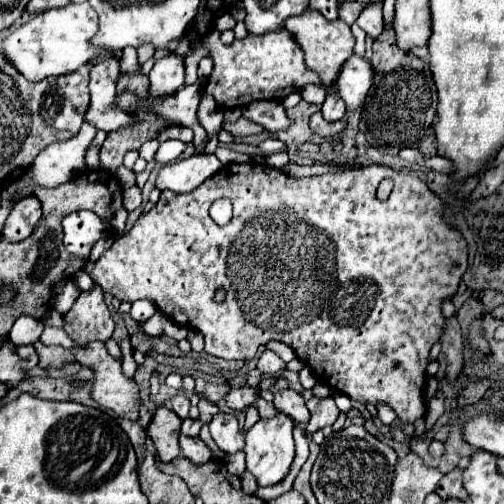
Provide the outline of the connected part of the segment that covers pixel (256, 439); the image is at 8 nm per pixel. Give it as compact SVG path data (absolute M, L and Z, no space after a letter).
M276 414L270 420L258 420L246 432L246 468L256 476L258 486L274 486L282 482L292 466L294 460L294 440L292 440L292 420L284 414Z

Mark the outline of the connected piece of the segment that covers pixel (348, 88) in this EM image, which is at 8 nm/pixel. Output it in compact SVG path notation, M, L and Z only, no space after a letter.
M354 56L348 58L348 62L344 62L340 70L340 78L336 78L334 84L336 84L336 92L346 102L348 110L356 110L364 102L364 96L372 86L372 80L374 74L368 60Z

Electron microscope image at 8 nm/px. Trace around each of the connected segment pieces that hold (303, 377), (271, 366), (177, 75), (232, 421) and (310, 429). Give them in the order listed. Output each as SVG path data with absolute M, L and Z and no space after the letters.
M304 365L298 375L300 383L305 390L312 389L315 386L316 377L307 365Z
M264 350L262 356L260 356L260 360L258 360L258 370L262 374L278 374L284 366L286 366L284 360L278 354L270 352L270 350Z
M168 54L156 60L150 70L150 92L152 96L174 94L184 84L184 56Z
M218 412L210 422L210 434L226 454L234 454L244 448L244 434L238 430L238 420L234 414Z
M332 396L328 398L310 398L308 400L308 410L310 410L310 422L306 424L306 432L308 434L314 434L316 430L322 430L326 426L332 426L338 418L338 408L332 400Z

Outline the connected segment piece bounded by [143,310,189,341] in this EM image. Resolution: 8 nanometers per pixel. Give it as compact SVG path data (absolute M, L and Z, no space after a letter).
M157 310L150 319L143 323L143 331L151 337L167 335L180 341L187 338L189 329L175 324Z

